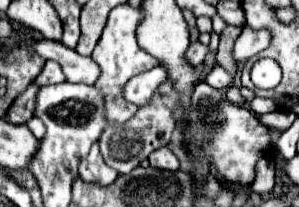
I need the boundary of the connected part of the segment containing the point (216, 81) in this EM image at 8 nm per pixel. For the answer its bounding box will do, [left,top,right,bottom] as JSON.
[206,64,232,90]

